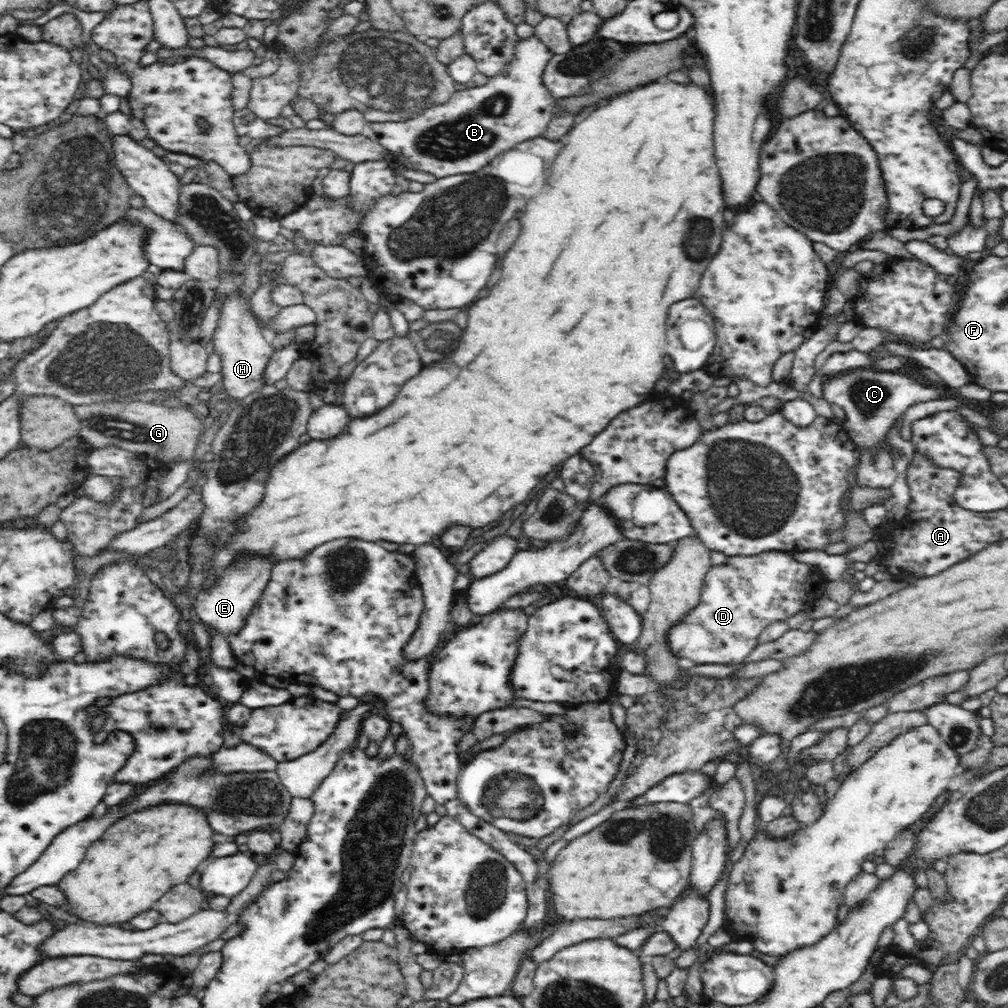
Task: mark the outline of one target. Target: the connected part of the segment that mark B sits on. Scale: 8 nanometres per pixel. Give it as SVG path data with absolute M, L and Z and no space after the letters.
M534 35L526 40L519 40L512 60L498 76L491 77L487 84L456 90L444 104L430 106L424 109L424 114L416 115L408 120L367 121L362 133L384 146L388 152L396 156L396 162L400 162L406 168L422 170L436 178L478 172L480 168L490 165L500 153L530 138L540 137L547 129L548 122L554 115L556 99L544 86L543 74L552 55L552 51Z

